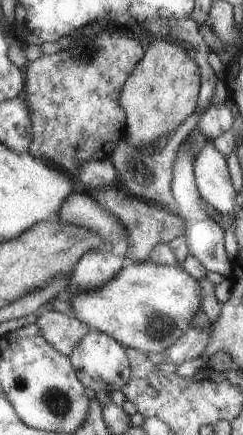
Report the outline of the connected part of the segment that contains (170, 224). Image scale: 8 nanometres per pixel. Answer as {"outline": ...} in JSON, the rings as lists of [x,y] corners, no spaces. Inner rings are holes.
{"outline":[[[114,186],[90,190],[88,195],[123,224],[127,234],[126,240],[128,240],[124,254],[127,262],[144,262],[155,244],[168,243],[174,237],[184,234],[184,222],[180,216],[138,197],[126,196],[126,194],[118,192]]]}

